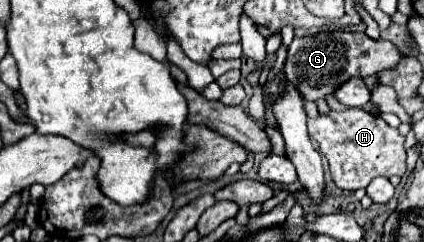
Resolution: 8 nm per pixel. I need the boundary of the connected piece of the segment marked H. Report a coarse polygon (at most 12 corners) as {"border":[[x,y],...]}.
{"border":[[358,107],[308,119],[340,189],[406,173],[406,137]]}

